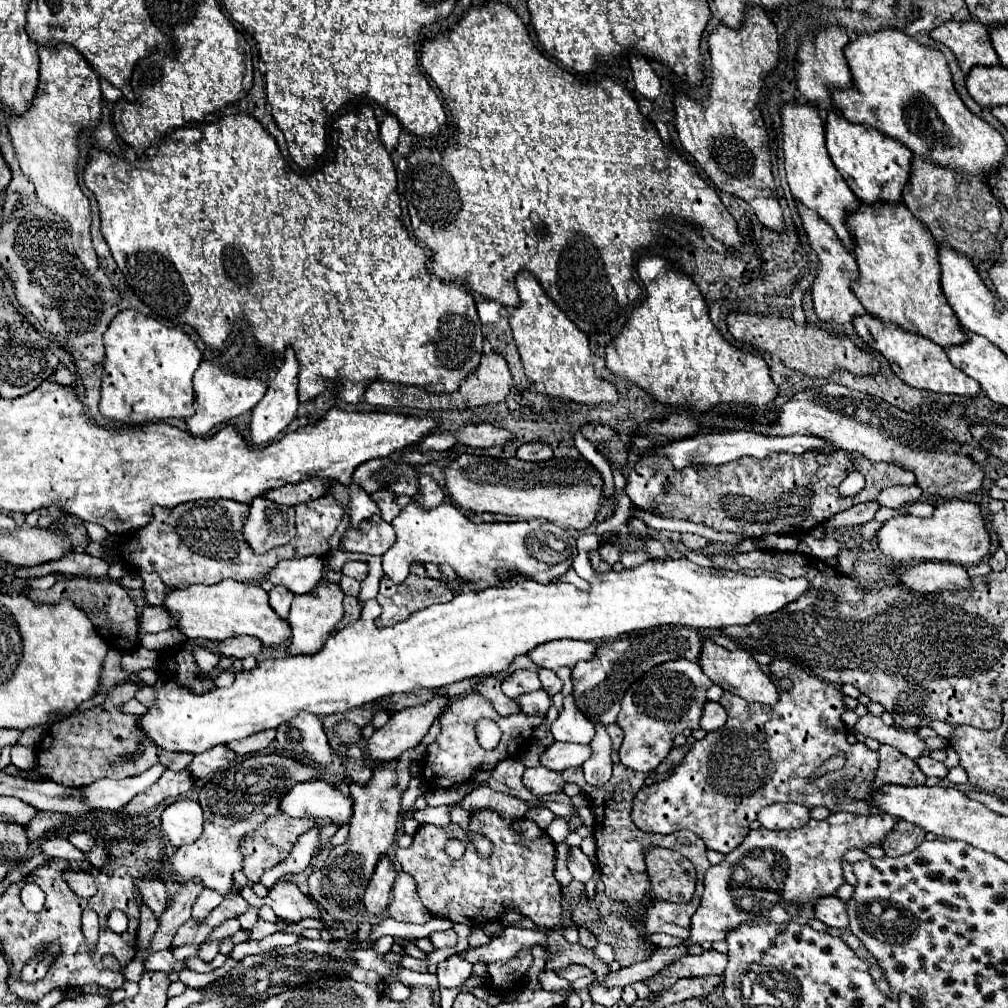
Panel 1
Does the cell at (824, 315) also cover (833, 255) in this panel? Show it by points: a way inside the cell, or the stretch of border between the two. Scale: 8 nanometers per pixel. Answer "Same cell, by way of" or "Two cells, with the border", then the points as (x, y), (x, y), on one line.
Same cell, by way of (828, 305), (826, 296)

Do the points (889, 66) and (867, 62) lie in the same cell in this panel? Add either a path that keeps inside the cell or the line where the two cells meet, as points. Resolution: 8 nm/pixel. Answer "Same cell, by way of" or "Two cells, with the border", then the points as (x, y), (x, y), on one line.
Same cell, by way of (879, 60)

